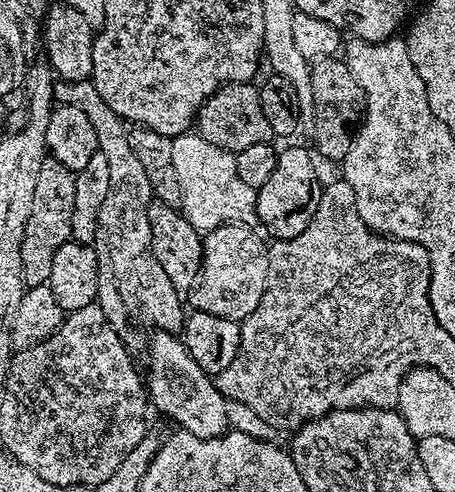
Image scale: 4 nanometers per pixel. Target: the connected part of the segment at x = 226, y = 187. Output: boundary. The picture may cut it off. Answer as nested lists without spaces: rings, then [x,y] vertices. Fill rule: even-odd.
[[[185,134],[173,139],[174,170],[180,183],[180,199],[184,216],[202,234],[224,224],[239,224],[256,220],[257,189],[246,186],[238,178],[236,157],[206,142],[198,134]]]

